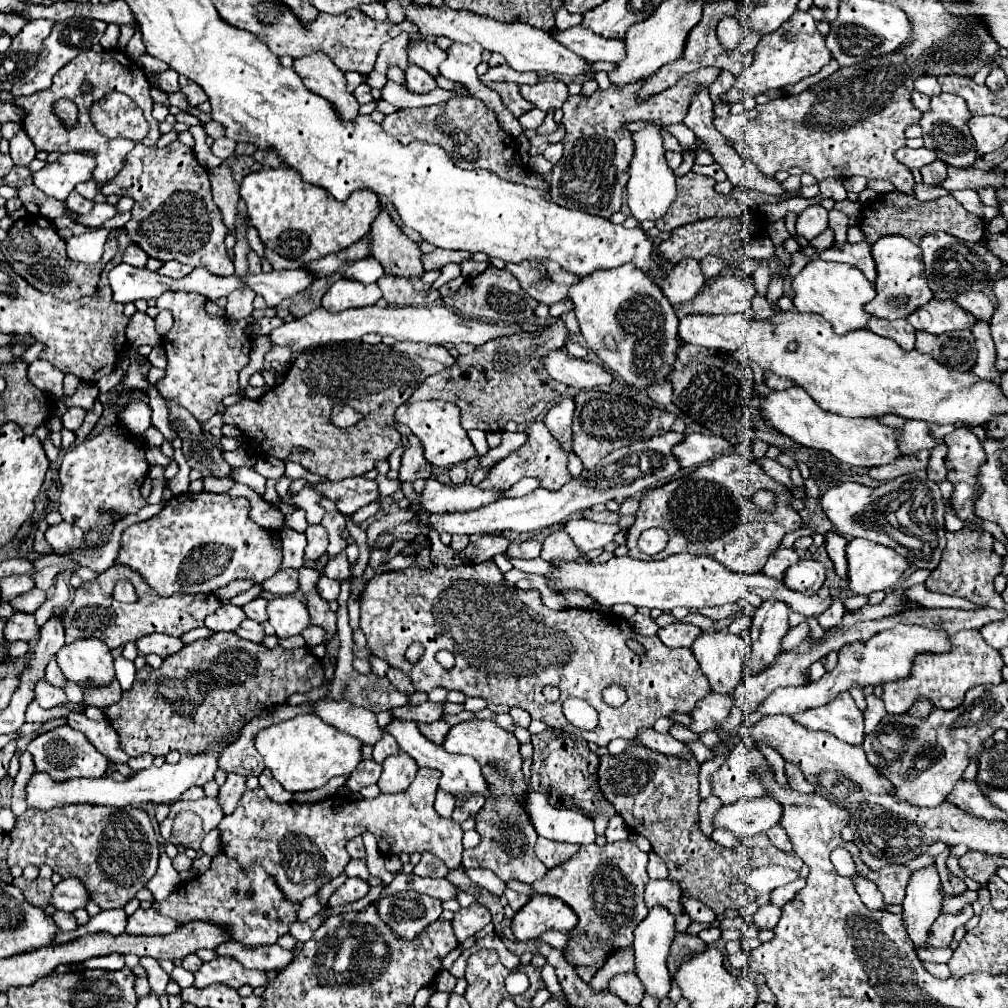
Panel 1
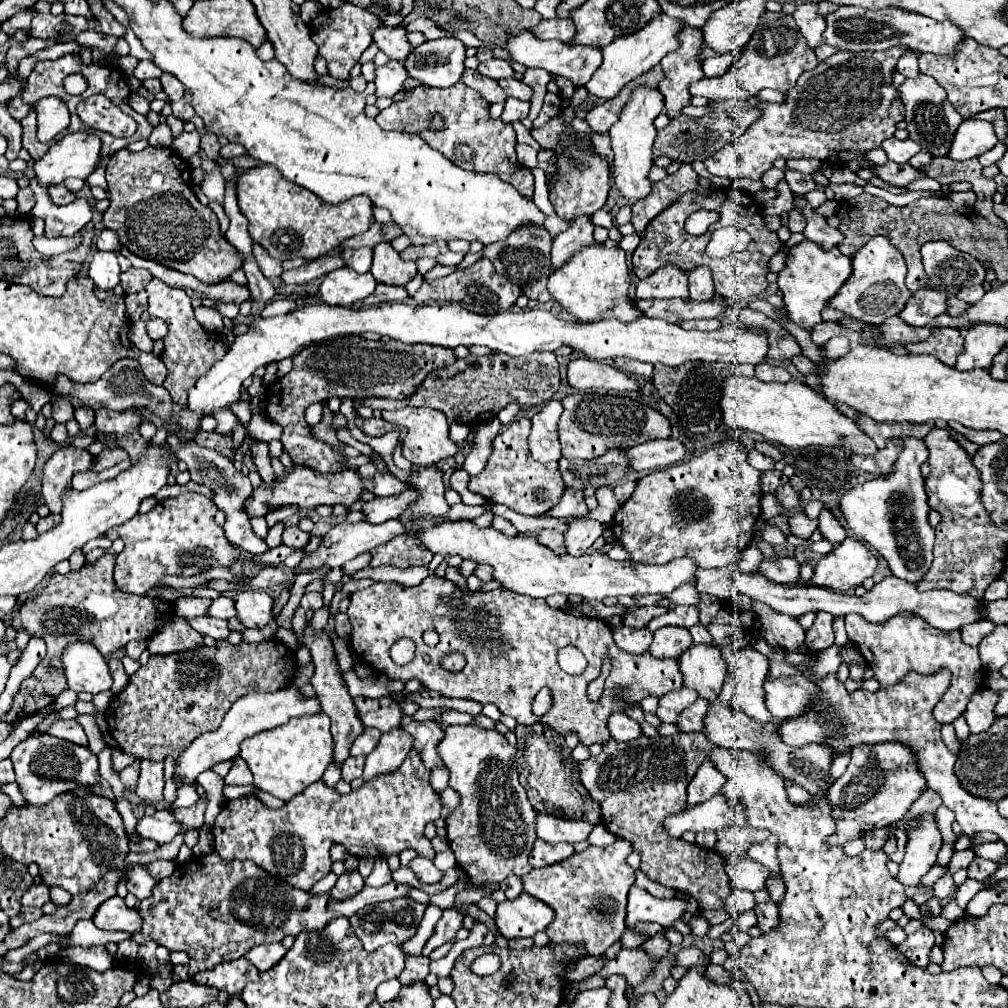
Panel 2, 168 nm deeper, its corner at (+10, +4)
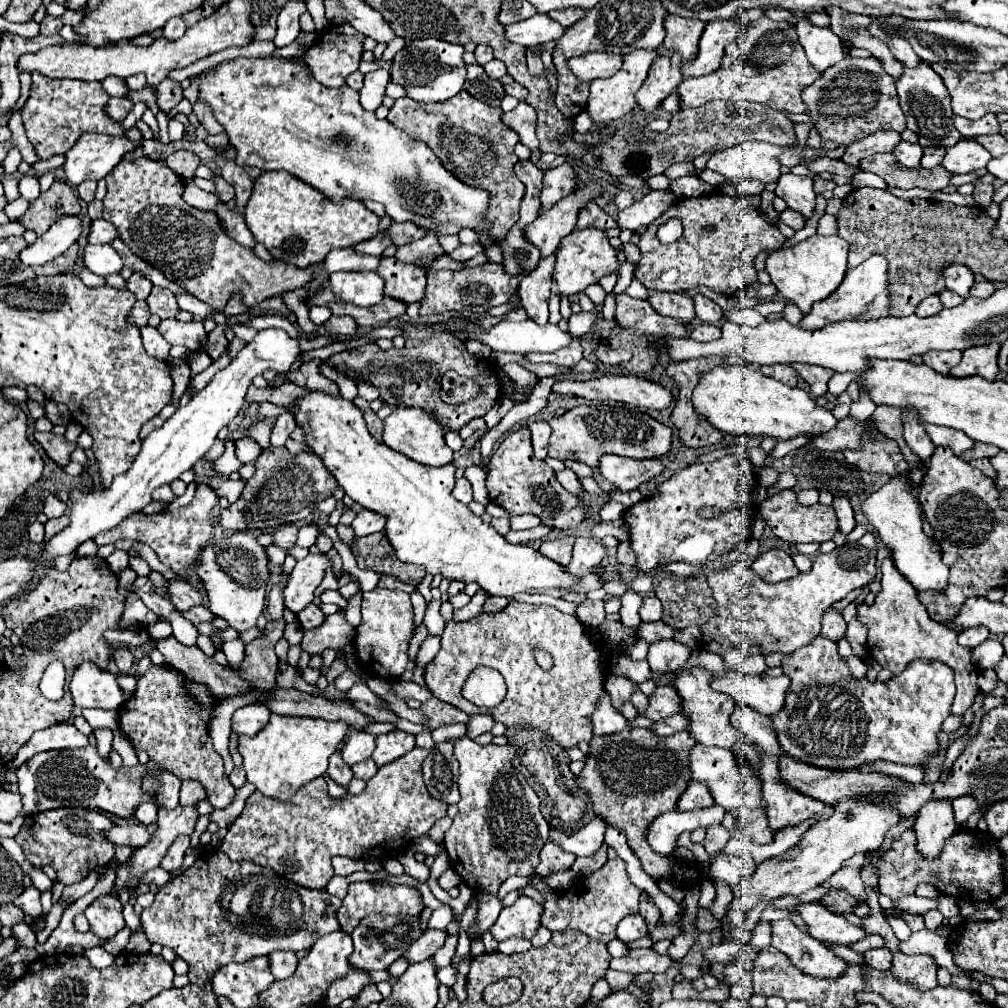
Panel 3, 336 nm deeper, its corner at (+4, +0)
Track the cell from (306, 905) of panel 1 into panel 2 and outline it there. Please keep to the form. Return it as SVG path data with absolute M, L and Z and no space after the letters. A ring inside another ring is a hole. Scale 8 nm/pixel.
M330 872L330 874L326 874L322 880L318 880L318 882L316 882L316 884L314 884L314 886L312 886L308 892L310 892L310 894L328 892L328 890L330 890L330 888L336 884L336 878L338 878L338 876L336 876L334 872Z

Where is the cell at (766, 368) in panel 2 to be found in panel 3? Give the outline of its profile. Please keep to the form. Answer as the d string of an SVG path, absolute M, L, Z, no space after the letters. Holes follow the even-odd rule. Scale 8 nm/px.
M772 364L772 366L762 366L760 370L766 376L772 376L788 386L796 386L796 382L798 382L798 372L790 364Z

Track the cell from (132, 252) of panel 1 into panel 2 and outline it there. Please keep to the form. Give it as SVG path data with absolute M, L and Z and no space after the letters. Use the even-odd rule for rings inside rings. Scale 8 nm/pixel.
M104 230L98 236L96 246L98 246L98 250L110 250L110 252L120 252L120 248L122 248L120 240L116 238L116 232L112 232L112 230Z

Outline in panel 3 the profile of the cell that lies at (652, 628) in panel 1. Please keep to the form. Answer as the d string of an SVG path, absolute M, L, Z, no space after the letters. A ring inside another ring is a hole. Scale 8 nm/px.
M646 622L646 624L640 624L638 628L638 638L640 640L646 640L648 644L654 644L662 638L672 638L676 634L676 628L664 624L664 622Z

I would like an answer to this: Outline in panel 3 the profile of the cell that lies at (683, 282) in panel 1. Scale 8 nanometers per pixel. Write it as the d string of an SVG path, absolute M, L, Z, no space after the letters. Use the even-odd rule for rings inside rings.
M652 292L648 302L658 310L658 314L676 318L682 324L690 324L694 320L694 302L690 296L680 292Z

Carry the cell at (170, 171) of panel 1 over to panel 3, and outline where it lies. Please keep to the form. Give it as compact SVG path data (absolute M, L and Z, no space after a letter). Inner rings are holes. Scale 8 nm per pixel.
M144 156L134 162L122 160L106 174L106 184L108 194L102 200L102 218L116 226L122 242L170 282L186 288L214 310L222 310L236 292L242 294L242 302L252 308L266 298L304 288L312 280L310 268L296 268L282 260L260 260L250 248L240 246L222 230L214 212L188 206L182 200L182 178L164 162Z

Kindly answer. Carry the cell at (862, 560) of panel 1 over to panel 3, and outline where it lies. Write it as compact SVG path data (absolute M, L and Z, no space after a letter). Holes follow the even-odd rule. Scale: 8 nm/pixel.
M868 532L858 542L848 542L828 554L818 554L812 560L810 572L800 572L798 576L776 584L758 578L744 560L710 572L708 586L712 588L718 610L700 626L702 648L722 656L728 668L738 666L742 658L752 654L792 654L820 634L818 620L826 608L842 600L854 588L872 582L876 576L876 550L876 536Z

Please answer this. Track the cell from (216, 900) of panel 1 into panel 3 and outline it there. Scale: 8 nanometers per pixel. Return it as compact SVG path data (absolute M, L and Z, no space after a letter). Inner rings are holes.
M214 850L210 856L198 856L196 862L180 876L176 876L170 884L162 886L154 898L150 908L142 910L142 926L150 942L158 942L162 946L172 948L180 958L190 966L188 978L196 986L204 986L210 978L230 962L244 962L256 956L270 954L274 950L304 950L310 948L320 936L340 930L336 920L336 910L340 908L340 900L328 894L326 890L310 890L294 884L292 880L274 874L274 870L258 866L254 862L232 862L226 858L222 850ZM242 886L248 886L250 902L242 914L230 910L230 900L234 892Z

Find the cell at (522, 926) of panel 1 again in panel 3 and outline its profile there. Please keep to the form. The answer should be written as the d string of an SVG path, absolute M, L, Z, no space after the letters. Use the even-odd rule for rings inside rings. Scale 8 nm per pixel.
M520 896L512 906L502 908L498 920L490 926L490 934L494 940L506 940L510 936L532 938L540 926L542 906L528 896Z

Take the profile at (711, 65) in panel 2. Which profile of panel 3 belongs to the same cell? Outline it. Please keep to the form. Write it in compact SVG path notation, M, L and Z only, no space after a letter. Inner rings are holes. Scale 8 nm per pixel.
M730 42L726 46L726 50L724 50L724 62L722 62L722 66L732 66L734 60L738 60L740 56L742 56L742 52L738 48L738 42Z

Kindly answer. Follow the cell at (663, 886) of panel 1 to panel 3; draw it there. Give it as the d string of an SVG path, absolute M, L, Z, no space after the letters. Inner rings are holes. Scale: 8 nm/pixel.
M634 914L634 916L624 918L618 924L618 930L616 930L618 940L622 940L624 944L634 942L634 940L640 940L646 934L648 934L648 926L646 926L646 922L644 922L644 918L640 914Z

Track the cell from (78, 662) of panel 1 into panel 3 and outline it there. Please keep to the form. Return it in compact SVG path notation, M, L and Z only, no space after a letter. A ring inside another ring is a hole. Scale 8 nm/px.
M82 662L76 668L70 682L70 694L74 698L74 706L80 708L118 710L124 702L116 676L100 670L92 662Z

